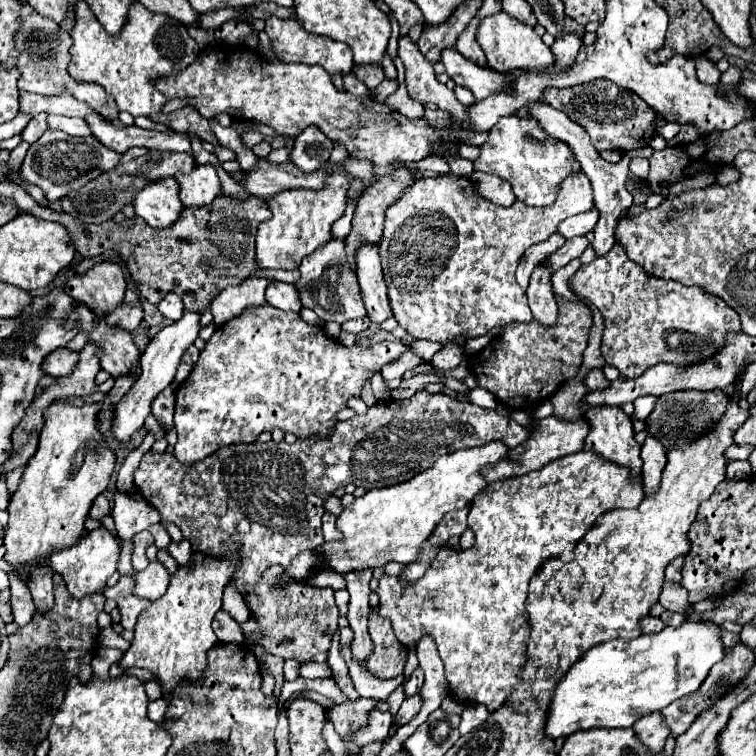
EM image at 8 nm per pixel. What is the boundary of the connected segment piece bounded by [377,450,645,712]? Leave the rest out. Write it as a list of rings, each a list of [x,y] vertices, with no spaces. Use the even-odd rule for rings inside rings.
[[[587,450],[553,460],[545,468],[525,476],[499,480],[485,490],[487,492],[481,492],[473,500],[469,510],[469,528],[475,532],[475,544],[471,548],[461,552],[439,548],[427,572],[415,584],[403,584],[397,576],[383,574],[377,586],[377,596],[379,614],[393,622],[393,630],[403,644],[417,644],[423,632],[429,632],[435,638],[449,690],[459,702],[479,702],[485,704],[489,712],[495,712],[495,708],[507,702],[511,688],[519,682],[523,660],[527,658],[525,600],[529,580],[549,558],[563,556],[563,560],[571,560],[575,544],[595,524],[597,516],[615,508],[635,508],[645,494],[641,476],[635,480],[629,468]]]

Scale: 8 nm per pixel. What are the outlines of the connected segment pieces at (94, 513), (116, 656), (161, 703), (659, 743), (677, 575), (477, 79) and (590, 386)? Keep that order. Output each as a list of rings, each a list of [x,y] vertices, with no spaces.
[[[101,494],[101,496],[97,496],[95,498],[95,504],[91,506],[91,510],[89,510],[89,516],[93,518],[93,520],[101,520],[103,516],[107,516],[109,514],[109,502],[107,502],[107,498]]]
[[[101,648],[97,650],[95,658],[91,660],[91,666],[93,666],[93,672],[99,676],[99,678],[109,677],[109,666],[119,662],[123,658],[123,650],[117,650],[117,648]]]
[[[159,698],[159,700],[155,700],[155,702],[149,702],[149,708],[147,708],[147,716],[153,720],[153,722],[157,722],[157,724],[161,724],[163,722],[163,718],[165,718],[165,710],[167,710],[167,700],[163,700],[163,698]]]
[[[655,712],[651,716],[639,718],[635,722],[635,728],[633,728],[637,732],[637,736],[645,740],[647,748],[651,748],[653,754],[659,754],[663,750],[663,744],[665,744],[667,736],[669,736],[669,730],[667,730],[667,726],[663,722],[665,720],[663,720],[661,712]]]
[[[681,556],[681,558],[675,558],[675,560],[673,560],[673,562],[667,566],[667,570],[665,570],[665,582],[681,582],[683,558],[685,558],[685,556]]]
[[[445,48],[441,52],[441,62],[443,62],[447,74],[459,86],[469,88],[473,92],[475,100],[483,100],[495,92],[503,92],[513,82],[511,78],[507,78],[507,74],[491,72],[491,68],[487,72],[483,72],[483,68],[479,68],[477,64],[463,60],[463,56],[459,56],[459,52],[455,52],[455,48]]]
[[[593,368],[587,372],[585,376],[585,388],[591,392],[591,390],[601,390],[601,388],[607,388],[611,382],[605,378],[603,370],[601,368]]]

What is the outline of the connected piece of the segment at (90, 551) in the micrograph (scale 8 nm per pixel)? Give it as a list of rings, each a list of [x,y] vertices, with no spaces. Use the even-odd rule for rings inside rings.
[[[101,526],[101,528],[95,528],[93,532],[85,534],[77,544],[63,548],[59,552],[53,552],[49,556],[49,566],[63,576],[69,592],[75,598],[83,598],[87,594],[95,594],[105,588],[105,582],[109,580],[109,576],[115,574],[117,560],[119,560],[117,536]]]

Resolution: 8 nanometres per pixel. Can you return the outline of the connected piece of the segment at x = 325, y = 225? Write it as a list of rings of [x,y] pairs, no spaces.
[[[329,174],[321,190],[287,190],[271,196],[267,206],[271,218],[259,224],[257,230],[257,264],[259,268],[283,268],[295,270],[299,262],[313,250],[331,240],[331,226],[339,220],[347,206],[349,178],[339,174]]]

